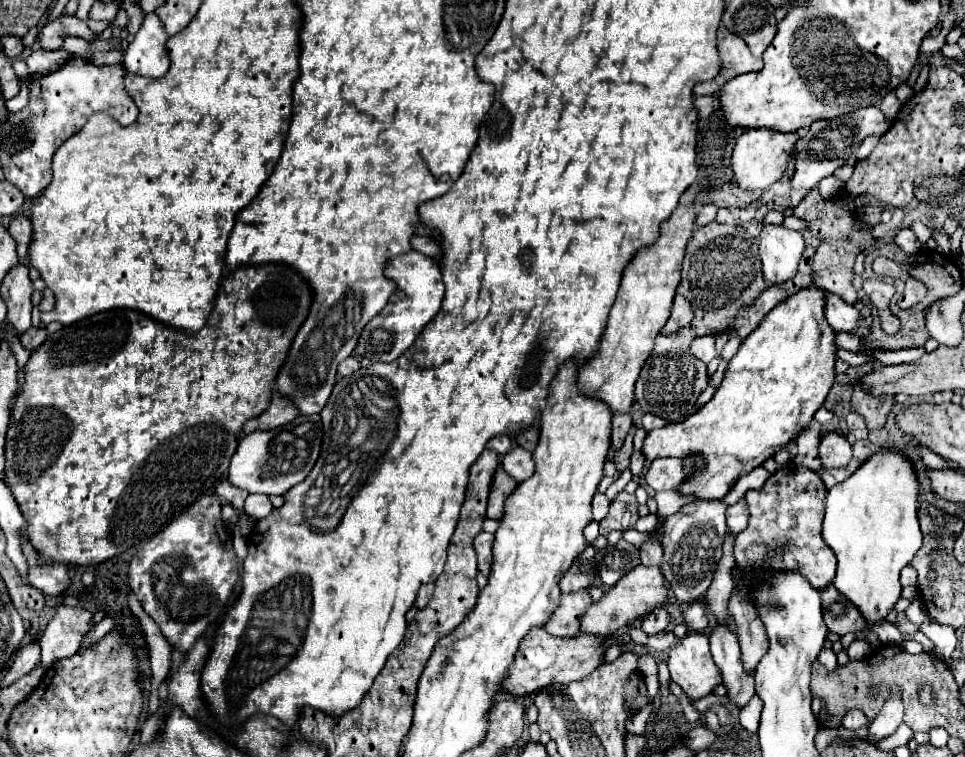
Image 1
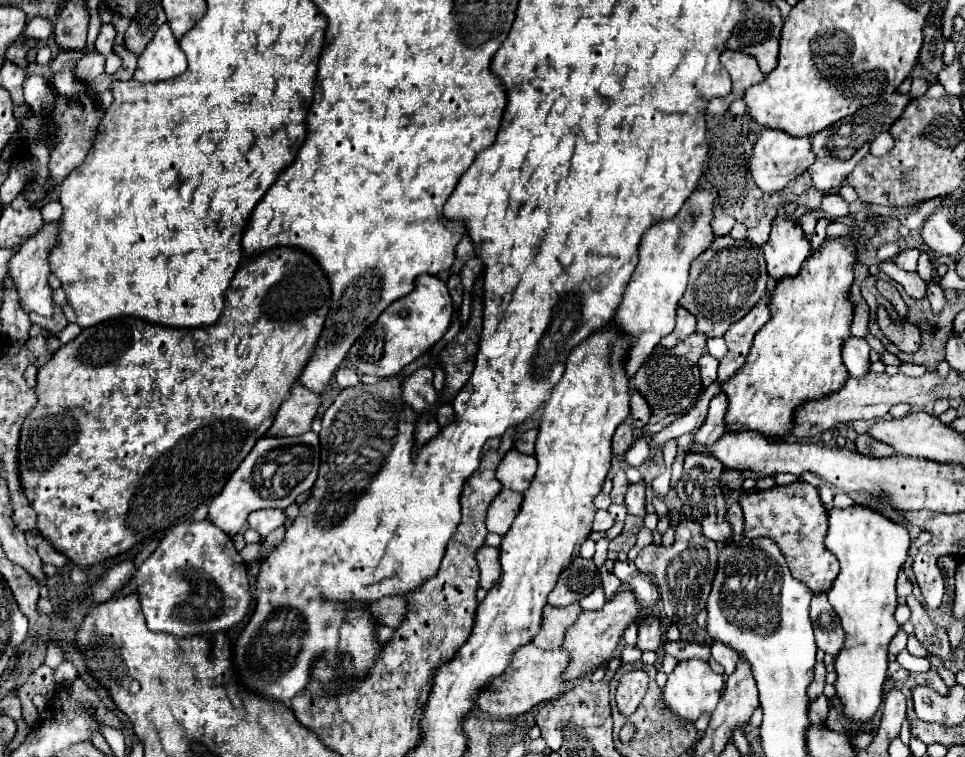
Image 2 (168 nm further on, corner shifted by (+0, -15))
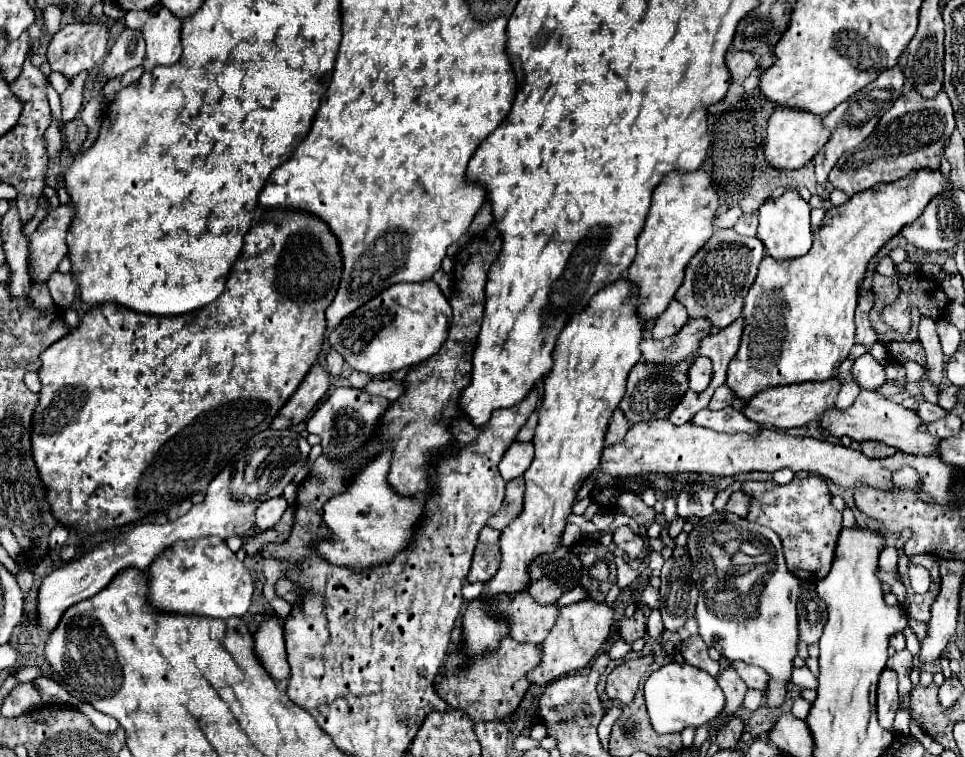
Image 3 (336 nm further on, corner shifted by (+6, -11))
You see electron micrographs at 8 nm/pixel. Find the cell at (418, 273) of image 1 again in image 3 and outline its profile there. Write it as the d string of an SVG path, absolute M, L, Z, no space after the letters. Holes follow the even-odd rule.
M434 280L420 284L394 284L368 304L360 306L330 334L330 346L358 372L370 376L396 372L436 354L450 328L450 304Z

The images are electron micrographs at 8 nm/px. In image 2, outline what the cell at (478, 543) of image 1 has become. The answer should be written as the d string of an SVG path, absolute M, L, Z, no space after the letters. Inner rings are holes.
M482 546L476 554L478 566L480 566L480 586L490 590L498 578L500 578L500 550L492 548L492 546Z

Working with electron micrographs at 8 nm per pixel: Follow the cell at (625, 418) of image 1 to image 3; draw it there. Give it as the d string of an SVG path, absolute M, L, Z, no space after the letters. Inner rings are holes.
M616 410L616 412L612 414L612 418L610 418L610 424L608 424L606 444L618 444L620 440L624 440L628 428L630 428L630 424L628 424L626 416L624 416L620 410Z

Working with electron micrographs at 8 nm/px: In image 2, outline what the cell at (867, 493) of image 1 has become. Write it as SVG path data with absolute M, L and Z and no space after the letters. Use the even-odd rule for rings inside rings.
M864 506L832 508L828 514L830 528L826 548L840 560L840 574L826 596L846 632L842 652L838 652L834 660L834 688L836 698L842 704L842 714L860 728L866 728L882 702L882 686L888 670L888 644L900 630L894 620L896 578L908 558L910 536L904 526L894 524Z

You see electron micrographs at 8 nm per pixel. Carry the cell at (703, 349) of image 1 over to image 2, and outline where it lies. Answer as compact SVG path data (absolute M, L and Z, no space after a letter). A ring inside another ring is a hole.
M706 354L706 356L702 356L702 360L700 360L698 366L700 366L700 378L702 378L702 384L704 384L704 388L708 388L708 386L716 380L718 360L712 358L710 354Z

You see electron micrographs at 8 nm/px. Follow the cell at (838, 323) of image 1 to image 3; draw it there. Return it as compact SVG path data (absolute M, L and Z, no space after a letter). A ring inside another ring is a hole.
M870 352L858 356L852 362L852 370L850 372L852 372L852 376L858 380L858 384L864 390L876 390L886 380L882 364L878 364L878 360Z

